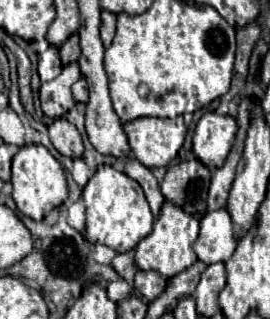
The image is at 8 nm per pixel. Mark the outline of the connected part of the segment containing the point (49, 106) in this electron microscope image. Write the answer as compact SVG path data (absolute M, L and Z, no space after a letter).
M72 63L70 67L64 67L62 73L56 79L42 83L42 87L40 87L40 107L42 107L42 113L46 117L50 117L50 119L64 117L76 105L74 99L72 99L70 87L80 77L82 77L82 73L78 69L78 63Z

